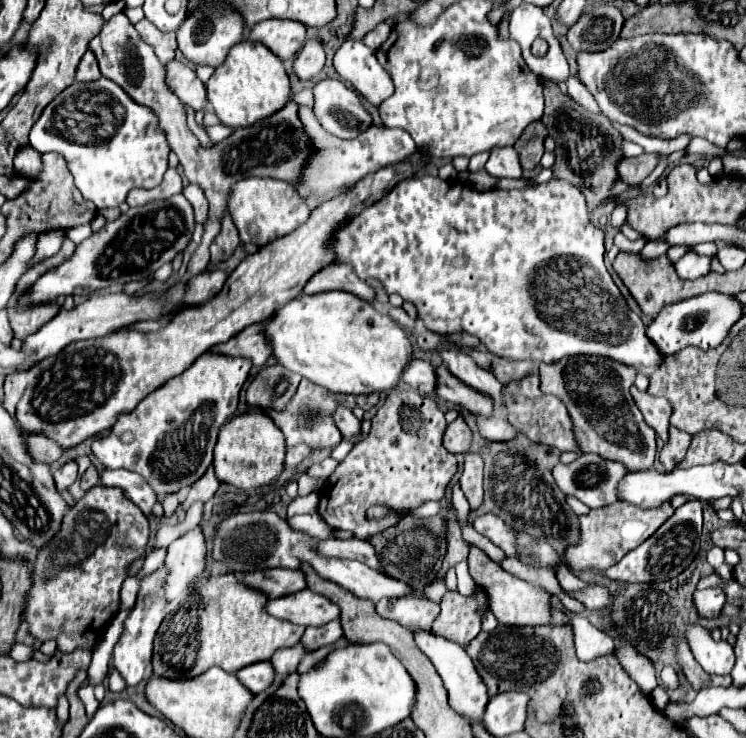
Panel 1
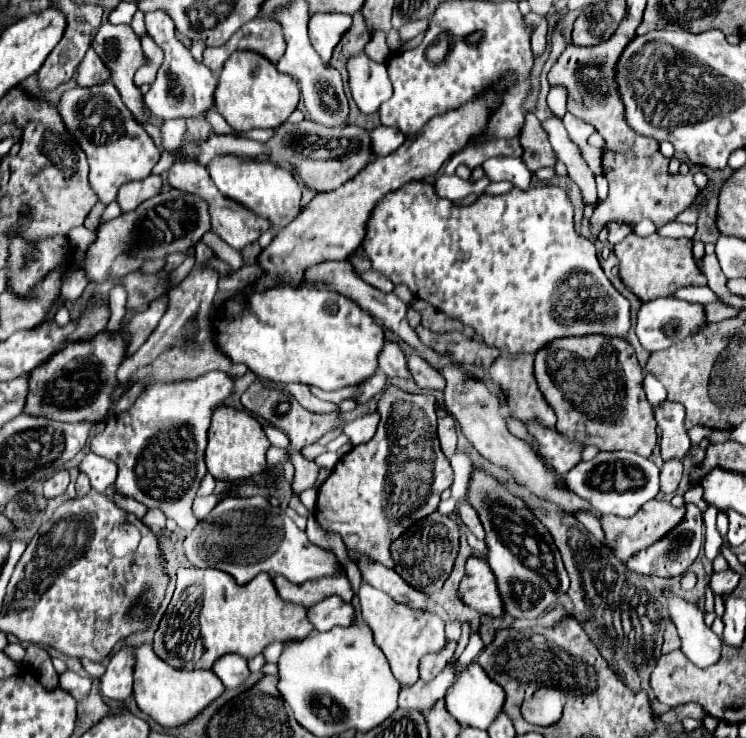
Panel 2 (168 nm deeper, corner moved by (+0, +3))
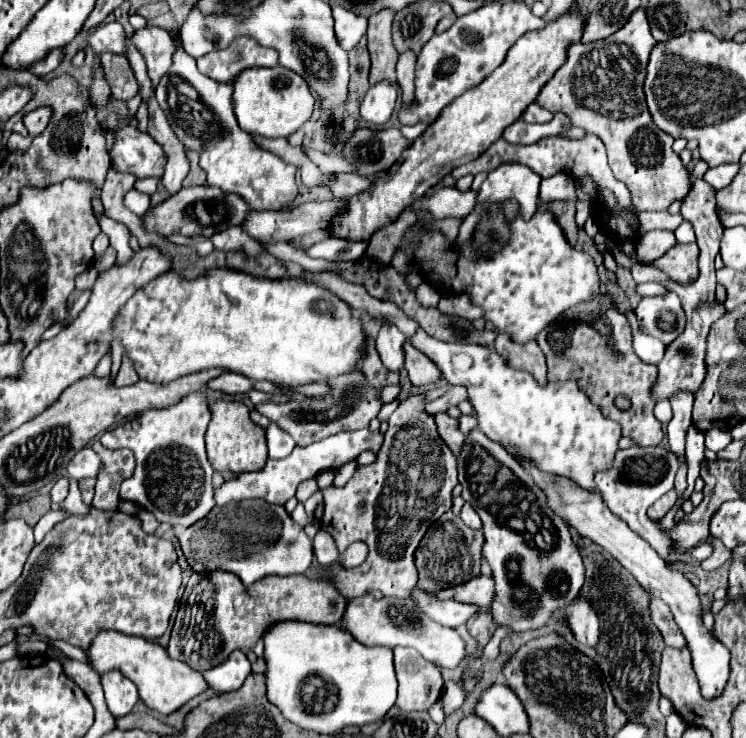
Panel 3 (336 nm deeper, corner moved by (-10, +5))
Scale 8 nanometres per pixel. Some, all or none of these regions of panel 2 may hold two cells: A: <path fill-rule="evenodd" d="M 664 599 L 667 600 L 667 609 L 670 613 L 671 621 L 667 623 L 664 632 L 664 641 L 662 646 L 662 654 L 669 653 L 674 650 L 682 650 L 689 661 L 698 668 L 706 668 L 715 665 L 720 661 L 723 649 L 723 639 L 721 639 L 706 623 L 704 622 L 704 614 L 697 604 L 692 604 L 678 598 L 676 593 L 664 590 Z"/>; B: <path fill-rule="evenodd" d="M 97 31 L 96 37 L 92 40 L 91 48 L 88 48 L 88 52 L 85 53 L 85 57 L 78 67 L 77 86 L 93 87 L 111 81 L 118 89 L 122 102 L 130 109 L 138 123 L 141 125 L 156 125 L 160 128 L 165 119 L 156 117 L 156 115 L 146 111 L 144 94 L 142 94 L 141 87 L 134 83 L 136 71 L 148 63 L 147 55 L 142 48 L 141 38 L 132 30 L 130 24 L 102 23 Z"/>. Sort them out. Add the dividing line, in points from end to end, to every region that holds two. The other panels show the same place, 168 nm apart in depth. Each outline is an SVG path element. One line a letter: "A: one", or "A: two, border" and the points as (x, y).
A: two, border (670, 621), (676, 629), (681, 649)
B: two, border (91, 48), (109, 71), (110, 80)

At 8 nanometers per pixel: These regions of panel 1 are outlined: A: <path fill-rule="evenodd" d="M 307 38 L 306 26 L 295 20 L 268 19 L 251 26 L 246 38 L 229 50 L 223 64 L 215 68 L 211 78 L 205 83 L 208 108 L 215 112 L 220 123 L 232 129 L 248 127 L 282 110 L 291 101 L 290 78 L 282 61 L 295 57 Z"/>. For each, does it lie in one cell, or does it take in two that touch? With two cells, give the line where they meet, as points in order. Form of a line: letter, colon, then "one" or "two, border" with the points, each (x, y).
A: two, border (246, 38), (250, 41), (263, 43), (282, 60)

